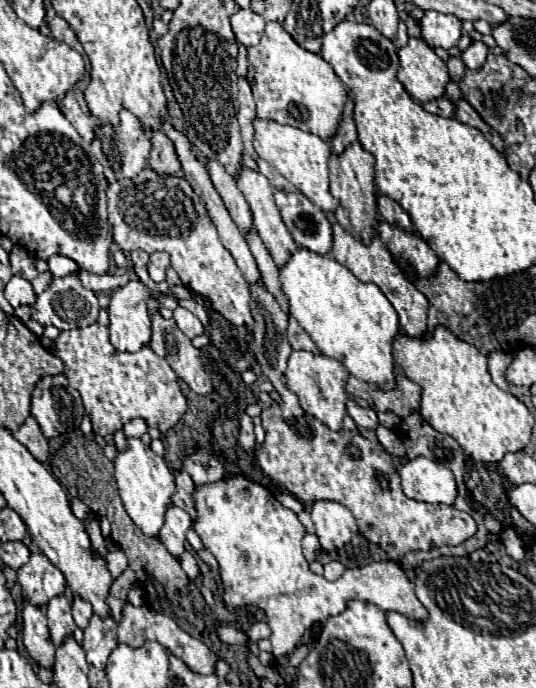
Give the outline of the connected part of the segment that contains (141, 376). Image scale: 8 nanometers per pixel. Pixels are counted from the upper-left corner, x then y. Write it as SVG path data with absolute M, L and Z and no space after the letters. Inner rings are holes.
M99 322L87 328L61 332L55 338L55 346L65 366L63 374L69 378L69 384L79 390L85 412L91 416L97 434L115 434L133 418L143 418L149 426L165 434L183 418L187 400L179 388L177 376L167 360L159 358L149 346L133 354L117 352L109 342L107 326Z

